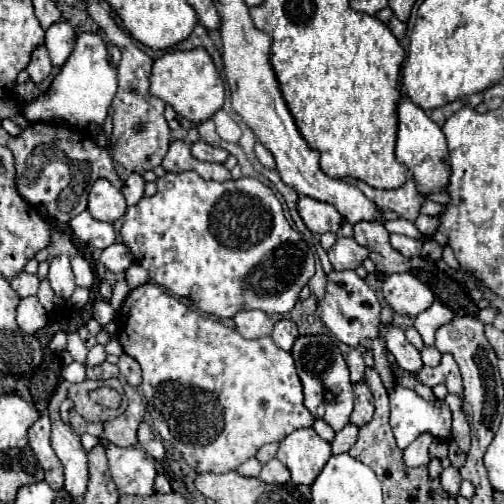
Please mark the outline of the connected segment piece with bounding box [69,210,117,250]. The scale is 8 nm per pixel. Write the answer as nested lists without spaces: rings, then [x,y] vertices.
[[[87,210],[81,212],[79,216],[75,216],[69,226],[73,228],[73,234],[81,240],[87,242],[99,250],[105,250],[107,246],[111,246],[117,240],[117,232],[113,228],[113,224],[109,222],[101,222],[95,220]]]

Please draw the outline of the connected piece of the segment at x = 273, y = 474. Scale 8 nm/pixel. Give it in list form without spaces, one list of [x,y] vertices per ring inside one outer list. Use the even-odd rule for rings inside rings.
[[[273,458],[263,466],[259,480],[267,482],[267,484],[285,484],[285,482],[289,482],[289,472],[277,458]]]

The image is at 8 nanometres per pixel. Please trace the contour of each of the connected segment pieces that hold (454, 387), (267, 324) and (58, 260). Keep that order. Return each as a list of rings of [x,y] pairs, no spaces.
[[[443,354],[439,366],[431,368],[429,372],[417,372],[415,378],[425,384],[425,386],[435,386],[435,384],[445,384],[449,392],[461,396],[463,392],[463,382],[459,374],[459,366],[455,364],[453,354]]]
[[[247,310],[247,312],[239,312],[233,318],[239,334],[247,340],[257,340],[261,336],[271,336],[273,332],[273,322],[271,318],[261,312],[261,310]]]
[[[55,256],[51,260],[51,268],[49,268],[49,282],[51,282],[51,288],[55,294],[63,296],[63,298],[69,298],[75,290],[75,276],[73,272],[67,272],[71,270],[71,262],[67,256]]]

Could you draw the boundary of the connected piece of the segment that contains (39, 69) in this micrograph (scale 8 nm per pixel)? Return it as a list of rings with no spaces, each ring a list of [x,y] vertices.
[[[39,46],[33,56],[31,56],[31,62],[27,66],[27,72],[31,76],[31,80],[35,84],[39,84],[41,80],[45,80],[49,74],[51,74],[51,60],[49,60],[49,54],[47,54],[47,48],[45,46]]]

